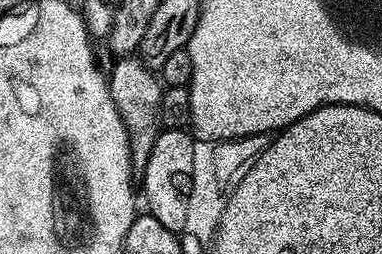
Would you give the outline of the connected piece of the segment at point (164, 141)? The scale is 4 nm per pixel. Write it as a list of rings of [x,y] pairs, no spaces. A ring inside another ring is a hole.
[[[164,128],[149,151],[149,159],[141,170],[141,197],[147,200],[146,212],[169,227],[177,235],[186,230],[185,215],[189,215],[187,196],[191,193],[191,176],[193,175],[193,147],[196,138],[186,128]]]

